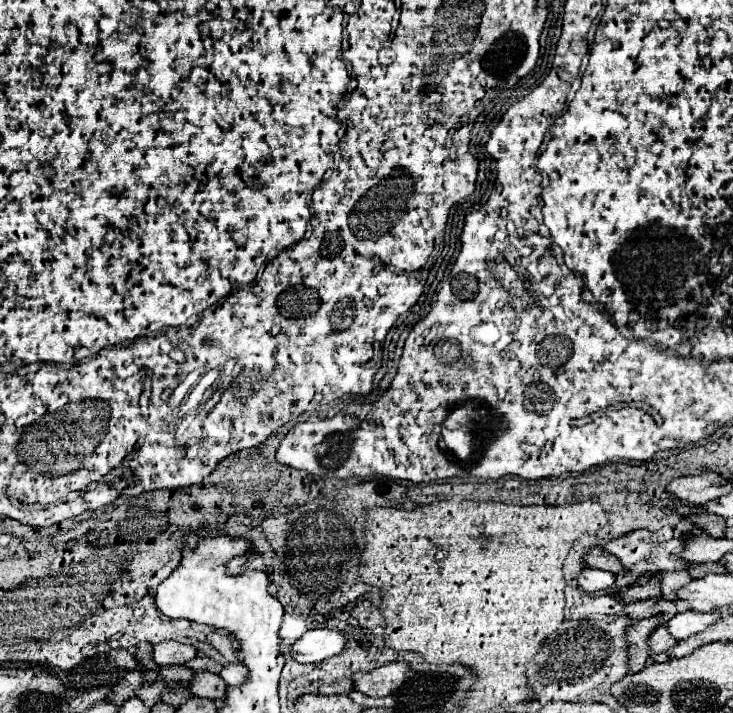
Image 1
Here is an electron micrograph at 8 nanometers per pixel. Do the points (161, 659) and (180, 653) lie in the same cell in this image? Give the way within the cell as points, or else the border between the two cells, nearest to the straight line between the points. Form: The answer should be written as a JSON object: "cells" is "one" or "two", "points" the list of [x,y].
{"cells":"one","points":[[171,659]]}

